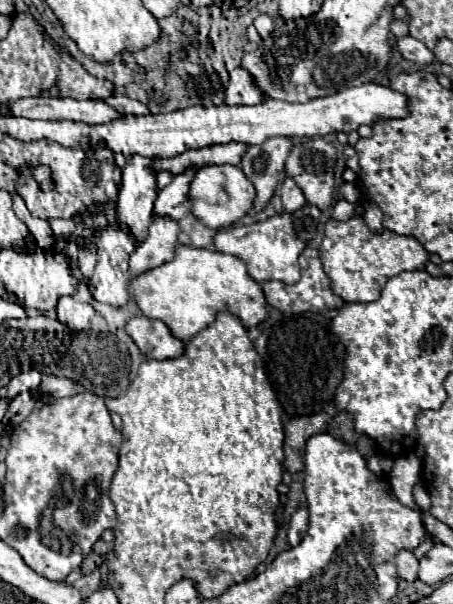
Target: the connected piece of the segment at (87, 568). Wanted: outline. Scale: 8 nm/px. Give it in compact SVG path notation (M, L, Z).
M95 552L87 554L87 558L85 558L85 560L83 560L83 564L81 564L81 570L83 570L83 574L91 574L95 568L101 566L101 562L103 562L103 557L97 556Z

